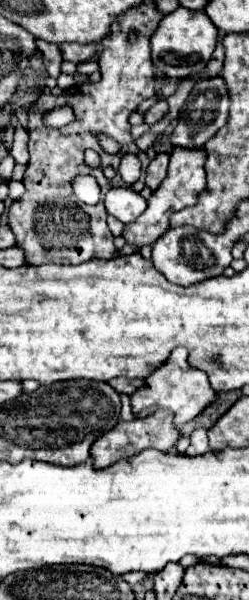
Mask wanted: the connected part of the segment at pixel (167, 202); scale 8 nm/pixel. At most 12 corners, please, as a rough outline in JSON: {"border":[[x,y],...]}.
{"border":[[173,149],[147,209],[125,225],[131,247],[153,245],[171,213],[207,185],[203,149]]}

